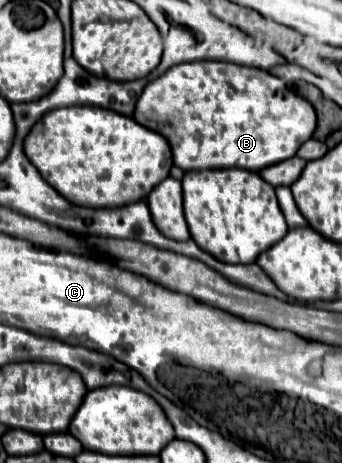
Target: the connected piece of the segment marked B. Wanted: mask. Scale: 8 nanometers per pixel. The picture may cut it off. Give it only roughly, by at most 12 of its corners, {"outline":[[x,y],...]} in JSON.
{"outline":[[170,68],[134,116],[184,172],[292,158],[312,104],[260,68]]}

